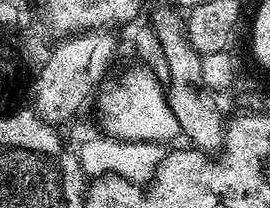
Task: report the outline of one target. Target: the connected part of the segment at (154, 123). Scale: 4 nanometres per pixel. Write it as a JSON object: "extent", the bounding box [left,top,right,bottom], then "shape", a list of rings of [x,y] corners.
{"extent":[97,78,180,144],"shape":[[[118,78],[115,82],[107,81],[97,91],[98,110],[102,113],[102,126],[111,138],[121,138],[123,142],[156,142],[167,144],[180,131],[176,116],[166,103],[166,91],[163,83],[154,78]]]}

